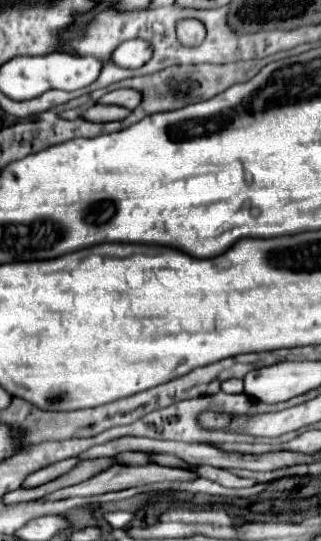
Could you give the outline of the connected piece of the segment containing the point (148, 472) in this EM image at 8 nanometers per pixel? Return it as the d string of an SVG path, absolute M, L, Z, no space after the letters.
M155 463L151 465L143 465L143 467L121 467L115 465L79 485L73 487L65 487L59 489L51 495L47 495L47 499L65 499L65 497L73 497L73 495L101 495L101 493L109 493L109 491L119 491L119 489L127 489L127 487L135 487L135 485L145 485L145 483L155 483L155 481L165 481L165 479L195 479L197 475L185 469L171 469L171 467L159 467Z

